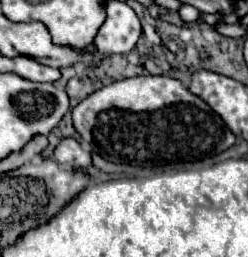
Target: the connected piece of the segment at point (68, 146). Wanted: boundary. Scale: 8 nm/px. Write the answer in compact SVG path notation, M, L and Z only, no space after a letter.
M64 138L56 146L54 160L58 164L70 164L72 168L78 168L78 170L84 170L84 168L88 168L92 164L90 162L90 152L84 152L82 146L74 138Z

